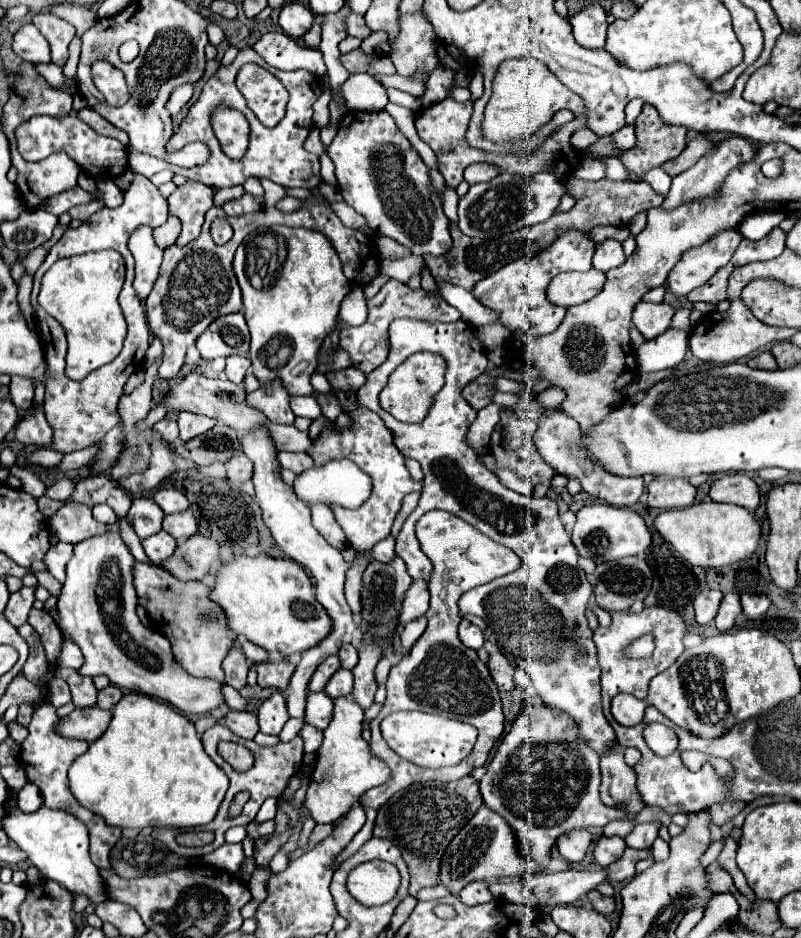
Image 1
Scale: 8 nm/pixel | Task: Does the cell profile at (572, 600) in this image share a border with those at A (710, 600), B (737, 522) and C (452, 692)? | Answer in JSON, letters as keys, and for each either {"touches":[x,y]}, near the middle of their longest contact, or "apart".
{"A":"apart","B":"apart","C":{"touches":[480,532]}}

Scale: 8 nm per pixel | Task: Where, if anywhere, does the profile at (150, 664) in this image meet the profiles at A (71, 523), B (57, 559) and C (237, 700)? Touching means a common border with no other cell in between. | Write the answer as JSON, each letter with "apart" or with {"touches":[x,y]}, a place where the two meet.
{"A":{"touches":[93,536]},"B":{"touches":[66,564]},"C":{"touches":[222,695]}}

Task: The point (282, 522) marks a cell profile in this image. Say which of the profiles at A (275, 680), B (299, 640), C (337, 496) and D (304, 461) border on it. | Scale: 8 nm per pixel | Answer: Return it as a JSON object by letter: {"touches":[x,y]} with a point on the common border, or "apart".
{"A":{"touches":[291,676]},"B":{"touches":[316,600]},"C":{"touches":[298,497]},"D":{"touches":[278,460]}}

